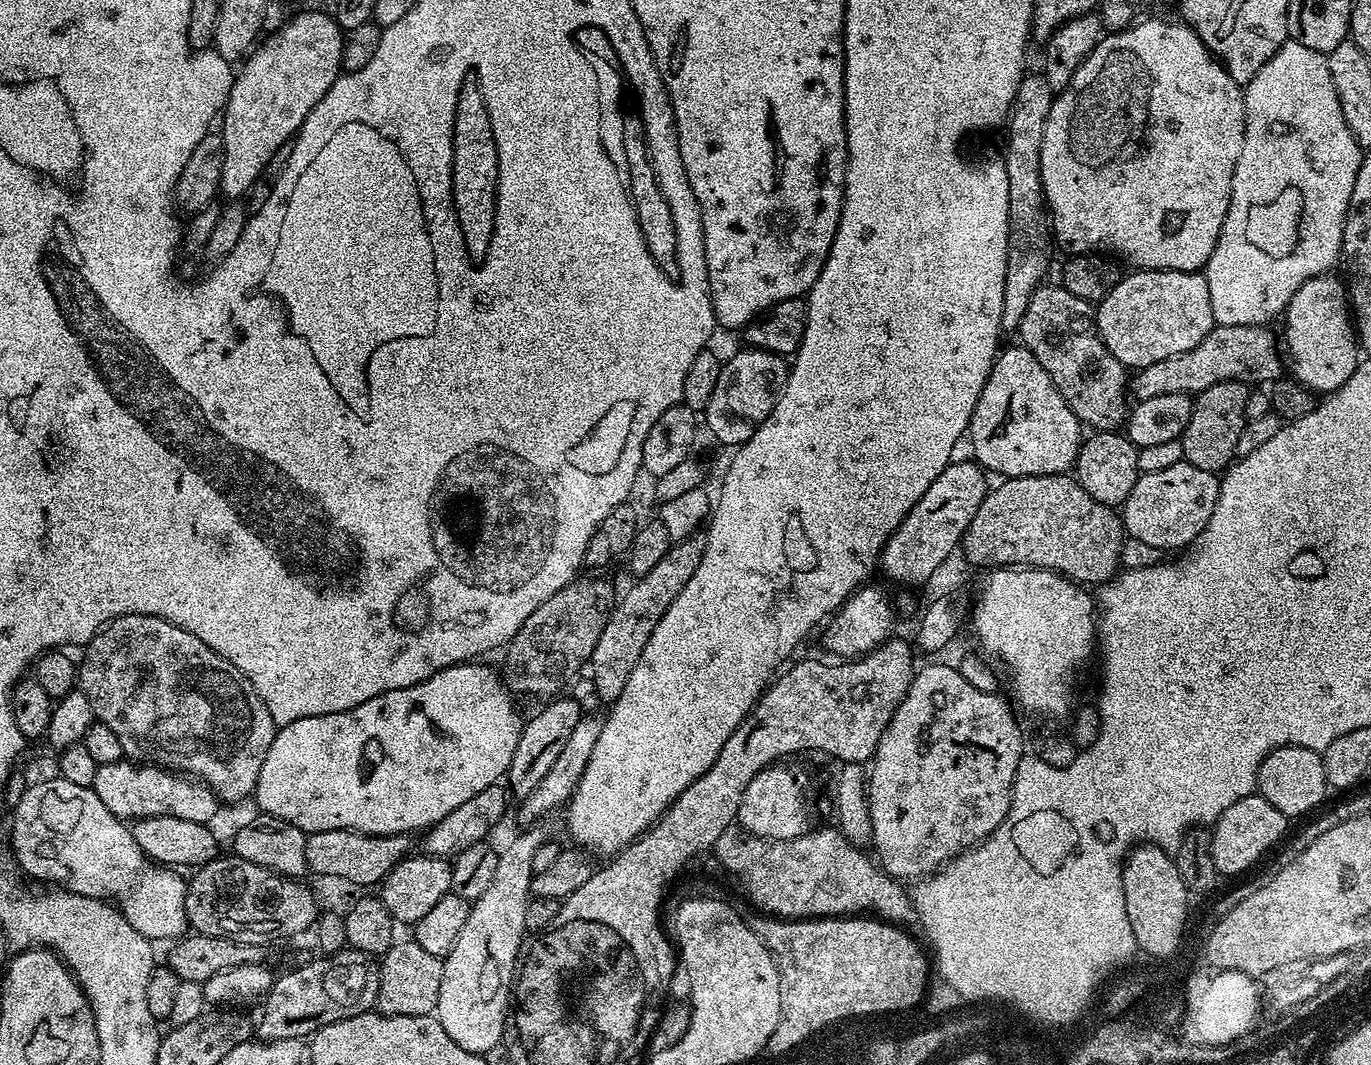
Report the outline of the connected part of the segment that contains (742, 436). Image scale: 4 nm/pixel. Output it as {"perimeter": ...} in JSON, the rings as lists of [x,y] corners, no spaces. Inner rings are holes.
{"perimeter":[[[749,346],[742,348],[741,352],[734,353],[729,360],[721,363],[714,394],[710,394],[710,402],[704,409],[706,424],[713,438],[720,444],[731,446],[746,443],[770,414],[784,389],[790,367],[789,361],[778,353]]]}

